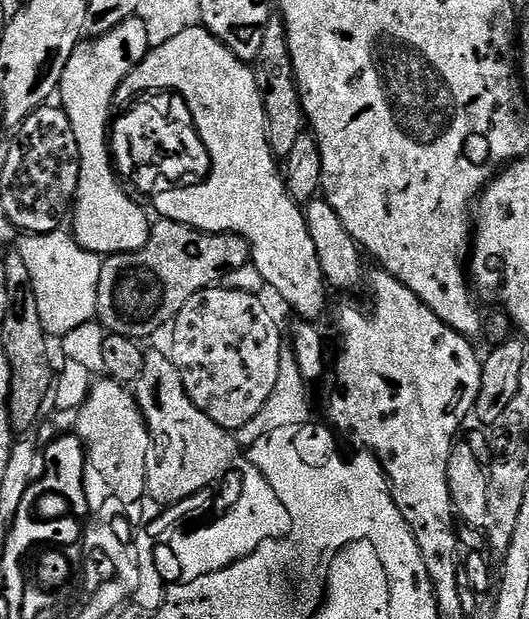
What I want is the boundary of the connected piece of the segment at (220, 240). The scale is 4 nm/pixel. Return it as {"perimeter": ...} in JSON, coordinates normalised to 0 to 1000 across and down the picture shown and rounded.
{"perimeter":[[[293,357],[284,367],[272,401],[240,410],[212,410],[195,422],[185,454],[183,519],[212,540],[255,549],[284,546],[297,533],[306,533],[312,527],[316,532],[340,498],[348,498],[348,491],[363,485],[371,472],[414,460],[427,444],[474,428],[474,423],[473,397],[450,378],[389,378],[338,359]]]}

